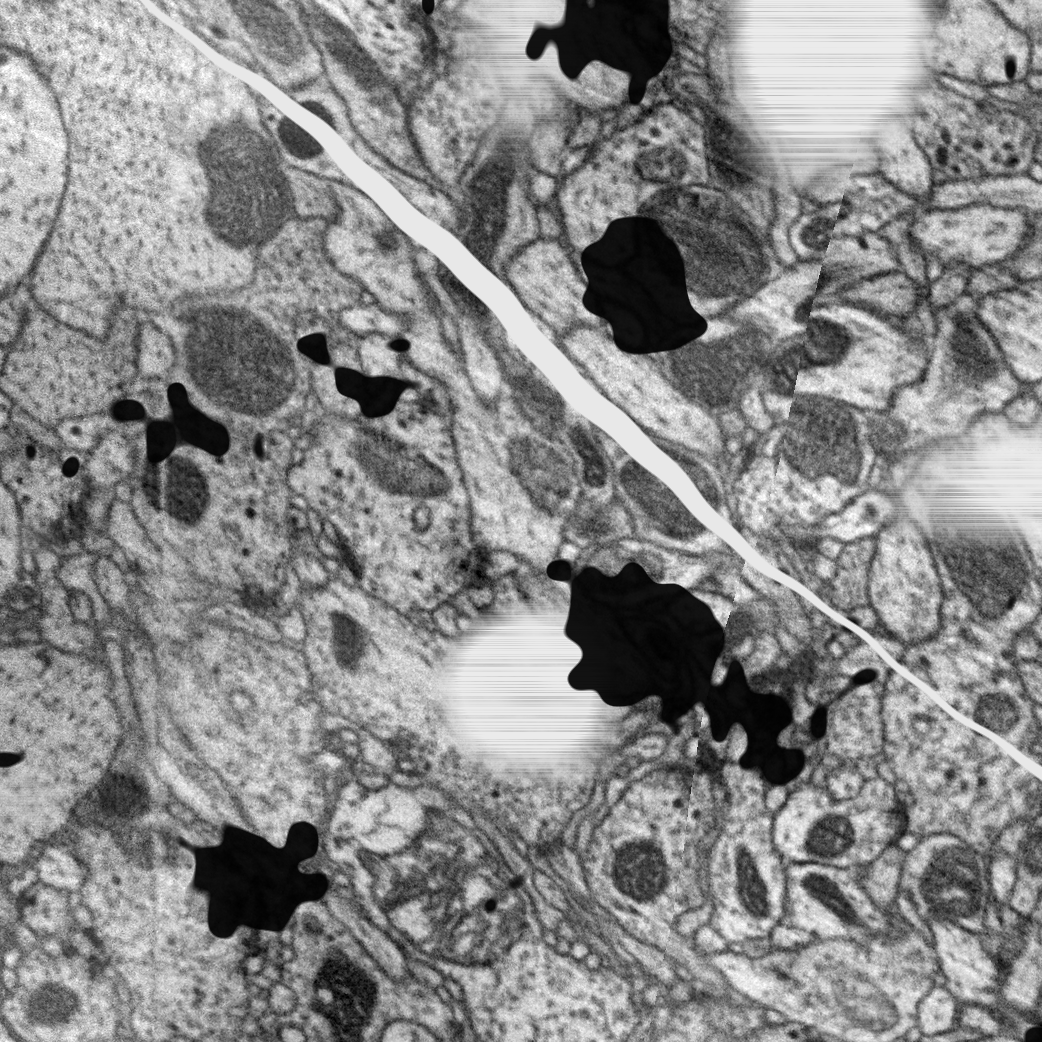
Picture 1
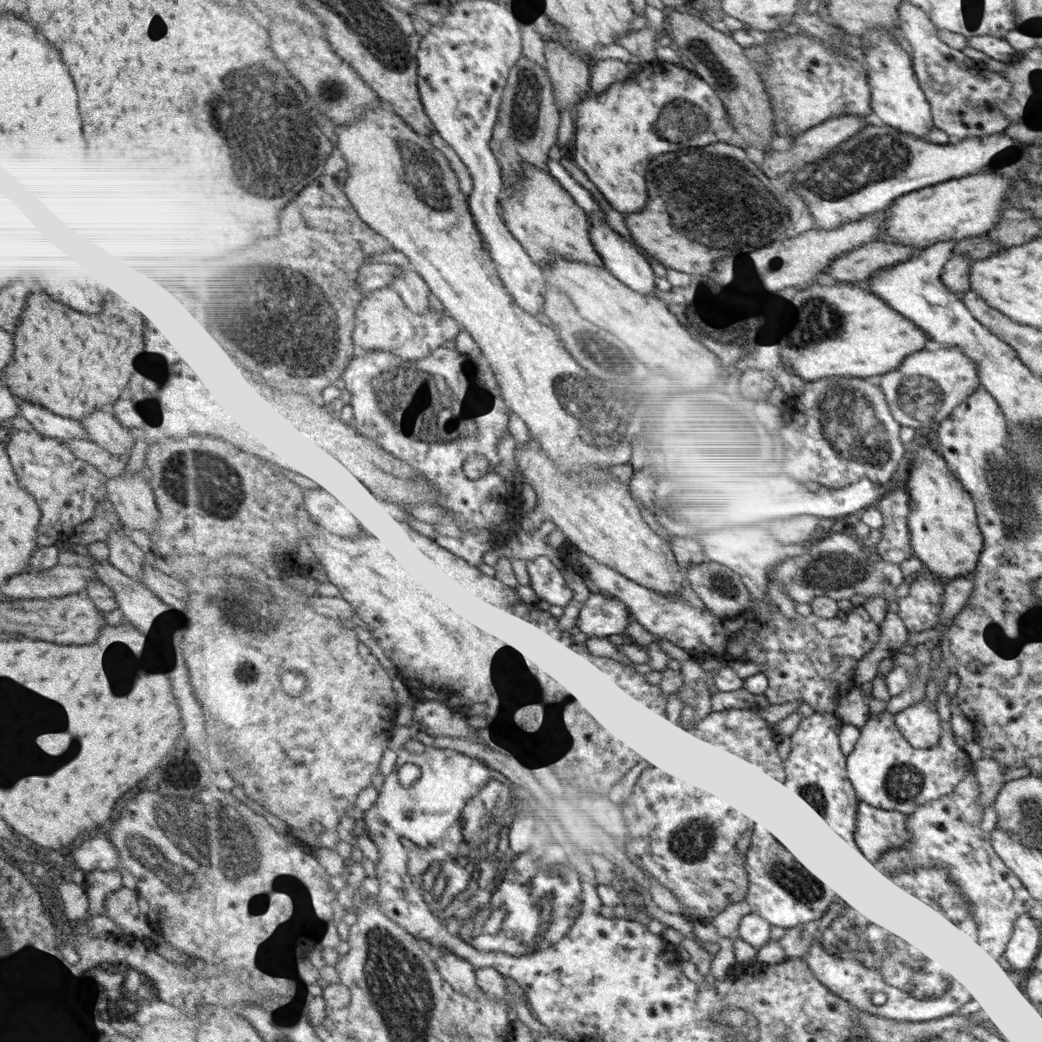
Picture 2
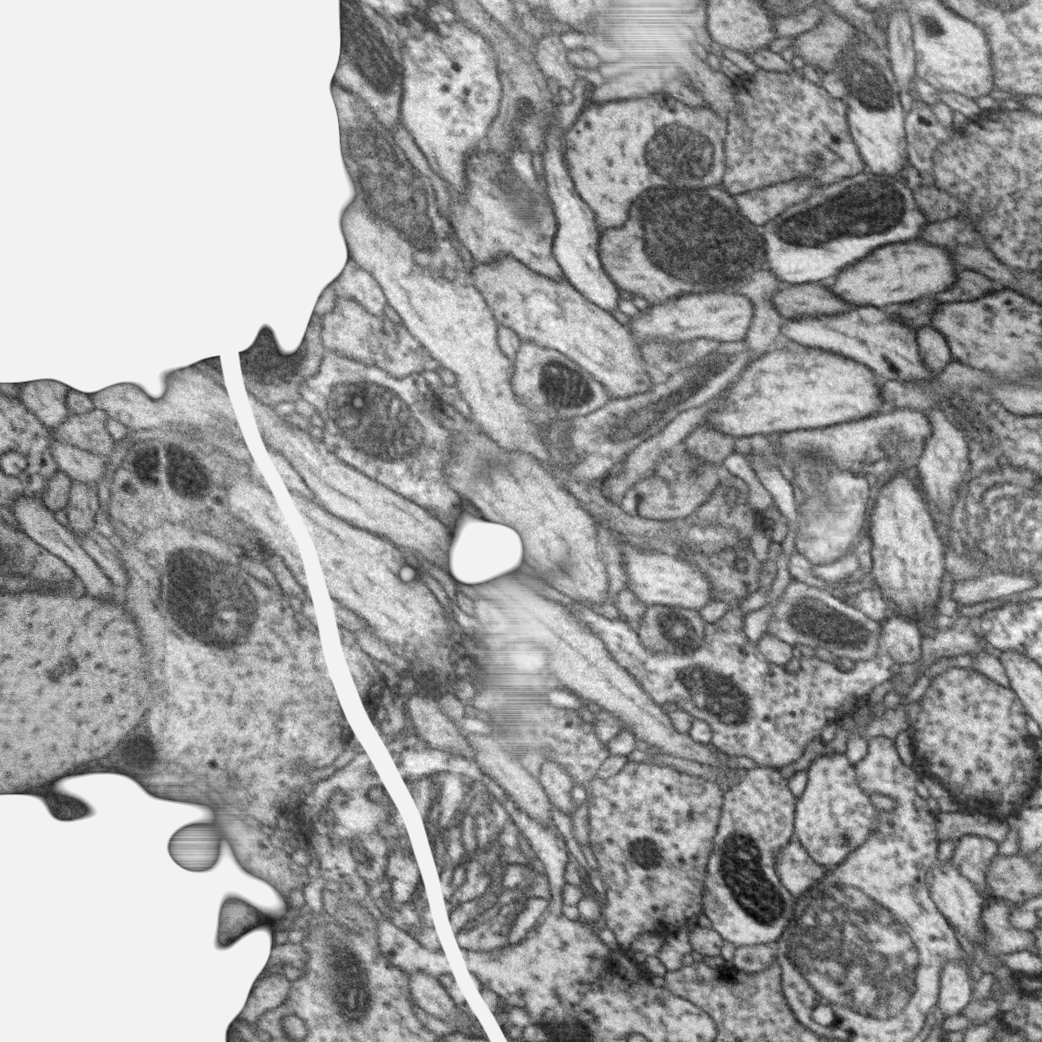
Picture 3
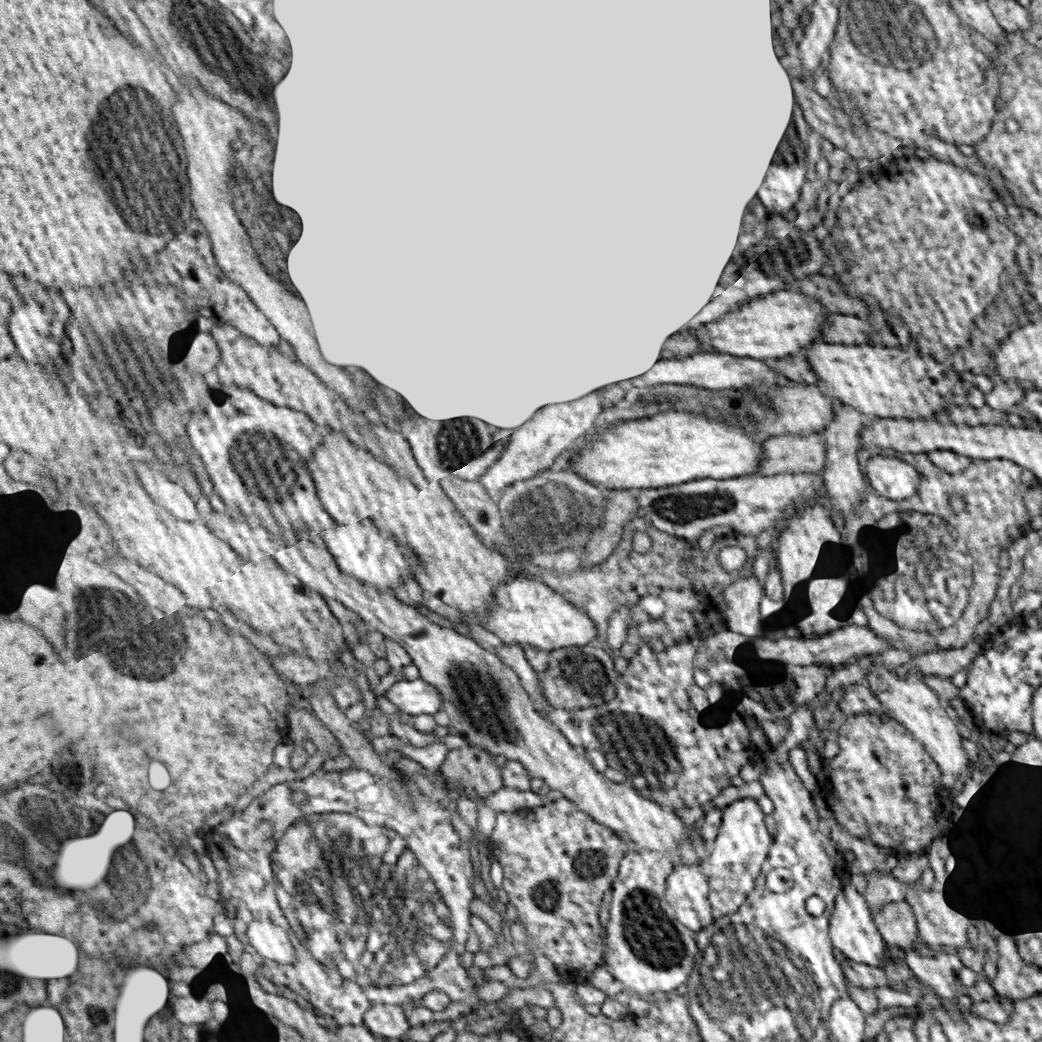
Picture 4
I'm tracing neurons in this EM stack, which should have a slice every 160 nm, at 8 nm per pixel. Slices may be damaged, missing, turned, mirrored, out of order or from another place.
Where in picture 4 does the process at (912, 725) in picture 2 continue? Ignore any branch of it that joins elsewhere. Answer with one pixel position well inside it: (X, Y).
(762, 987)

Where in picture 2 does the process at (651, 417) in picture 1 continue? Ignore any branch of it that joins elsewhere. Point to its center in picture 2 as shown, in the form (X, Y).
(646, 325)

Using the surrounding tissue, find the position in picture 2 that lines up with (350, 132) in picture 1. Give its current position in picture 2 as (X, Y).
(371, 97)

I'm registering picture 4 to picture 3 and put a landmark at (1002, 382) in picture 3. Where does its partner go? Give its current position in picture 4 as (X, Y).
(912, 436)

